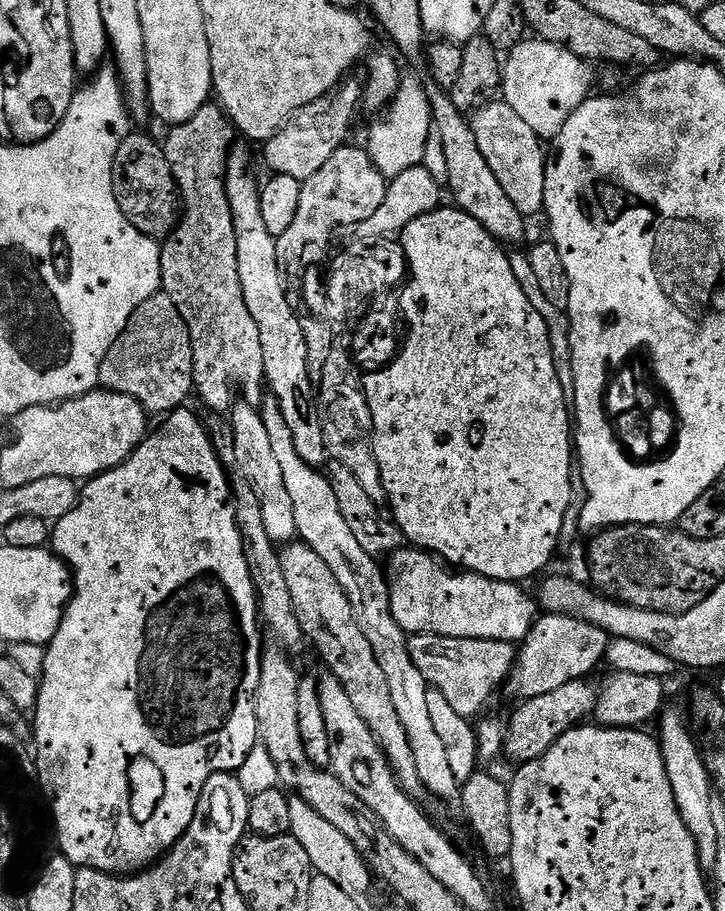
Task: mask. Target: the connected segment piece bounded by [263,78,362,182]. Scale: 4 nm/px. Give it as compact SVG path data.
M351 78L345 79L335 90L328 93L323 100L312 100L306 106L293 112L284 125L263 145L264 160L278 176L298 178L301 182L318 174L330 154L345 147L348 131L352 128L352 119L356 116L356 107L362 104L362 88Z

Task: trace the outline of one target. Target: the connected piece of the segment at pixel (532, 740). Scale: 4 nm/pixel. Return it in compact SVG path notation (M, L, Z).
M587 679L566 682L566 686L558 686L558 690L550 690L550 694L538 694L538 698L530 698L517 703L516 713L506 720L503 755L513 760L513 765L529 764L538 760L572 728L581 723L583 716L590 716L596 706L597 685L588 684Z

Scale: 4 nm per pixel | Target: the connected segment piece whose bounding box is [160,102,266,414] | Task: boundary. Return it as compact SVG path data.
M209 102L202 106L202 110L198 110L198 114L194 114L194 118L190 118L181 124L171 125L167 129L168 137L163 137L162 147L166 154L166 162L170 162L170 170L174 174L174 182L176 189L180 191L180 203L182 205L182 215L179 217L178 223L173 228L172 233L168 235L167 240L163 241L160 250L160 283L163 292L172 299L174 306L178 306L178 314L182 314L182 318L186 322L186 326L190 330L190 342L192 343L192 383L194 385L195 395L201 396L205 404L212 408L213 413L224 414L231 409L234 401L237 399L236 387L240 387L244 391L243 399L247 403L256 406L261 403L262 391L266 381L264 378L264 363L262 362L262 338L258 338L258 326L254 323L254 318L250 314L250 310L246 310L246 298L242 298L242 282L238 282L238 238L234 234L234 218L230 210L230 202L226 194L226 186L224 185L224 171L228 168L228 153L234 147L234 125L228 119L223 108L219 103Z

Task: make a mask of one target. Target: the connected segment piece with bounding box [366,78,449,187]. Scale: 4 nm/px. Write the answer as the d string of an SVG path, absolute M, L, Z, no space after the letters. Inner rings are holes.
M401 79L400 86L384 114L381 120L373 122L366 141L374 166L378 166L384 177L391 178L402 174L402 170L419 168L422 165L433 175L434 182L445 187L449 180L447 161L443 155L441 134L432 123L432 111L425 85L423 83L420 85L416 80Z

